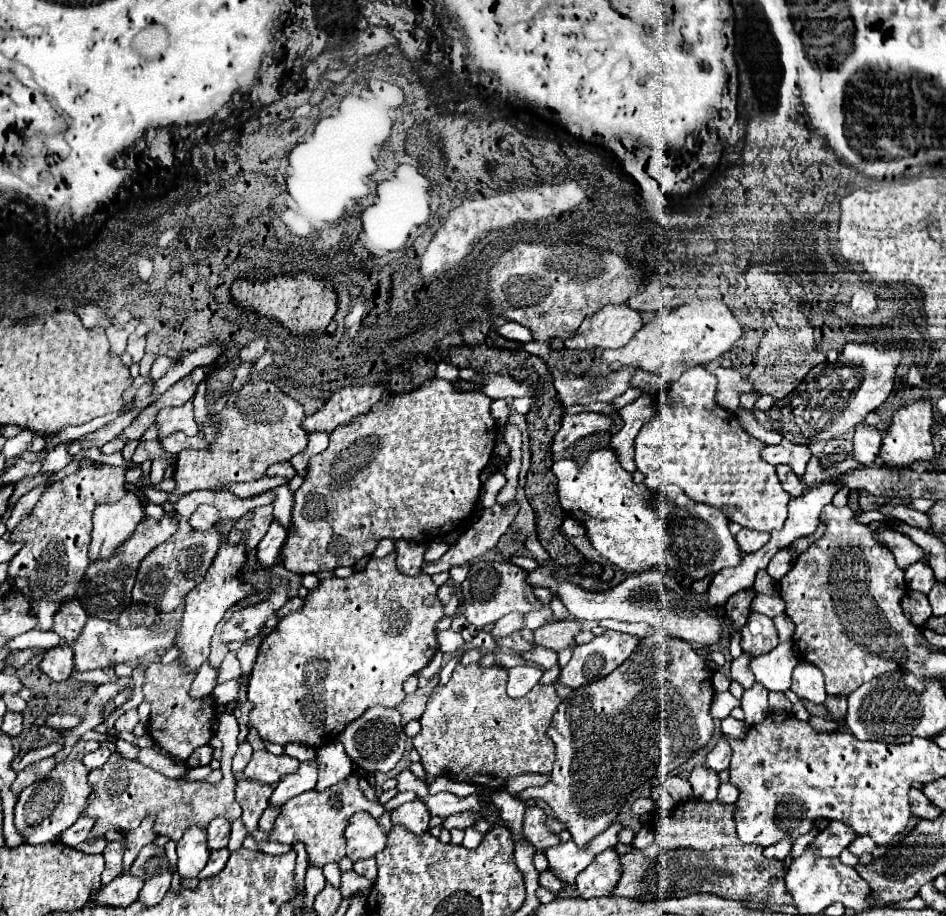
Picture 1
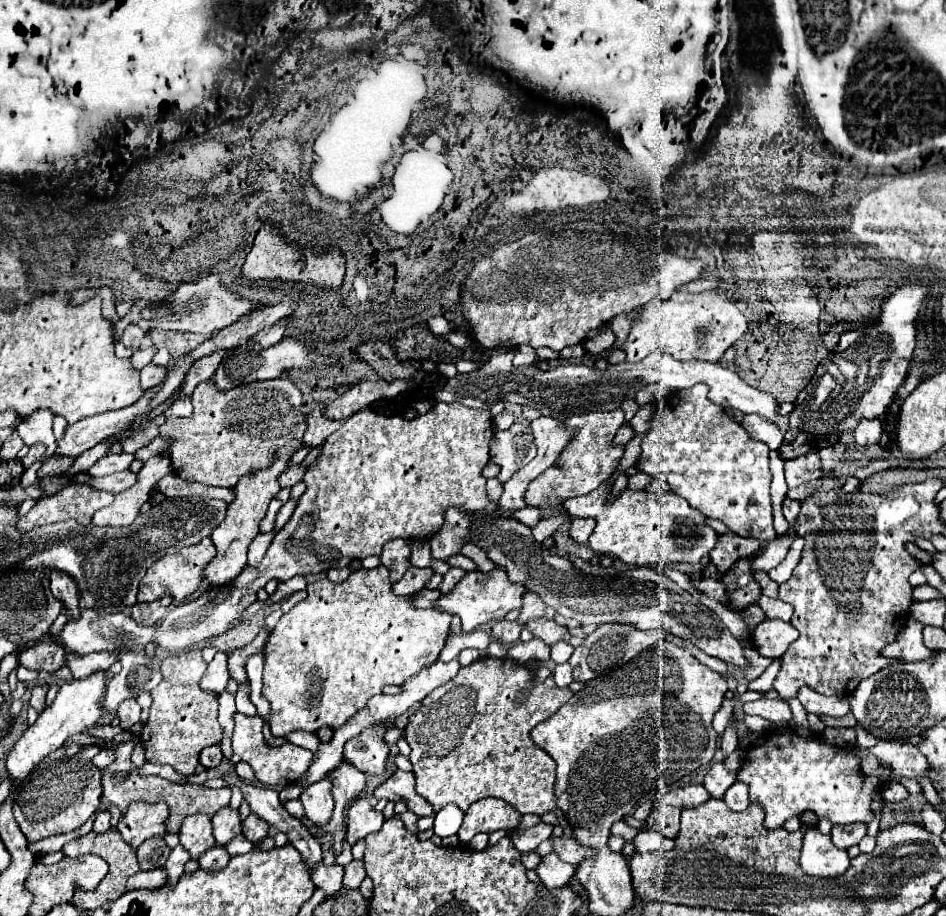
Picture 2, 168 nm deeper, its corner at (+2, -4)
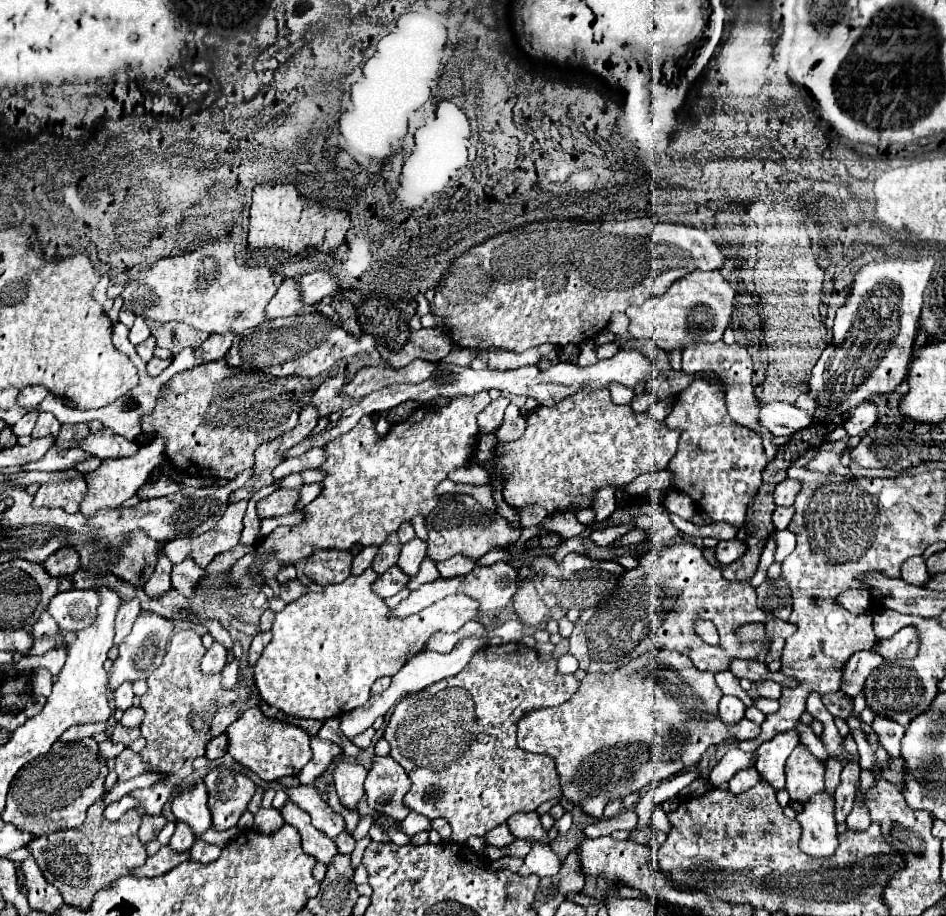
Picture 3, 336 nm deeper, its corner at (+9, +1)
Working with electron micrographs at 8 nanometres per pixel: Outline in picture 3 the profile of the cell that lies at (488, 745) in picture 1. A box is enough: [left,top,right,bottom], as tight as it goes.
[384,643,580,843]

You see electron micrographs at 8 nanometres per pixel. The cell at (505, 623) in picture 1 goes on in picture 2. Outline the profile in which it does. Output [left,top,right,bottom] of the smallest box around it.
[517,592,545,626]

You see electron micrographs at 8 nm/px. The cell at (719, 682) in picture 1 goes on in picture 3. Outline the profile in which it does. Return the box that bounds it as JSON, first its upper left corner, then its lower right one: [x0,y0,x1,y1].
[720,695,746,725]

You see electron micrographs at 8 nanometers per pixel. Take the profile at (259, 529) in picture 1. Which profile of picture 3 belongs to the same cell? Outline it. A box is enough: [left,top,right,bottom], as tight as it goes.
[258,489,300,519]

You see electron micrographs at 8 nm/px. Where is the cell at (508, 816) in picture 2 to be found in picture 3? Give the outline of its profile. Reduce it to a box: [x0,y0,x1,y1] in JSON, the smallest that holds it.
[506,813,550,845]

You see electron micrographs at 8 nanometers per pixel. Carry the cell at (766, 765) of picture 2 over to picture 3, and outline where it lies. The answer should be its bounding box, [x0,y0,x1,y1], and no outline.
[786,745,824,803]

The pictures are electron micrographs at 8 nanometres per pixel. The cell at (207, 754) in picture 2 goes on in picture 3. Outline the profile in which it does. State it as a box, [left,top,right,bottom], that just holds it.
[206,733,228,761]

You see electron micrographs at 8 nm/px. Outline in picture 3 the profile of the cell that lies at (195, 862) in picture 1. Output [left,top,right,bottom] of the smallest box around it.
[172,781,212,837]

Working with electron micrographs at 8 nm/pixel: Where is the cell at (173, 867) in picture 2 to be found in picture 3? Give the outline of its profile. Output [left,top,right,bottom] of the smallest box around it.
[170,823,194,851]

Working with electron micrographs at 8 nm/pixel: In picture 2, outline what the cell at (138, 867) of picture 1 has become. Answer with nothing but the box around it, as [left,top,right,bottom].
[137,838,169,870]

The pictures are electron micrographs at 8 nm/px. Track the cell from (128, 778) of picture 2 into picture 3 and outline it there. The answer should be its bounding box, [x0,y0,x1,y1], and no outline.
[112,725,140,745]

